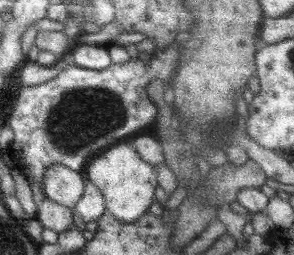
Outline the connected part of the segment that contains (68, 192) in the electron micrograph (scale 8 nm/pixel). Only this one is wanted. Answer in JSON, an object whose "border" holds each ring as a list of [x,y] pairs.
{"border":[[[50,165],[44,171],[42,191],[46,198],[67,208],[72,208],[82,195],[84,177],[64,165]]]}

